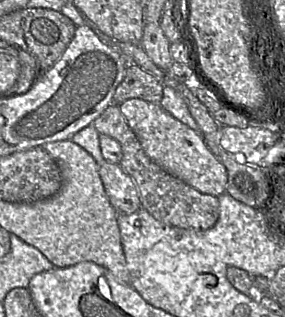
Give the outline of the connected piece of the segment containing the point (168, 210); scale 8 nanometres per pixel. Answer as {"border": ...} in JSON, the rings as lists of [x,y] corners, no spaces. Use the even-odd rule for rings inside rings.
{"border":[[[117,104],[109,105],[93,121],[93,125],[101,135],[109,136],[120,143],[122,158],[119,166],[134,180],[141,207],[156,220],[173,227],[197,231],[208,230],[216,224],[219,218],[218,197],[199,192],[154,163],[144,152]]]}

